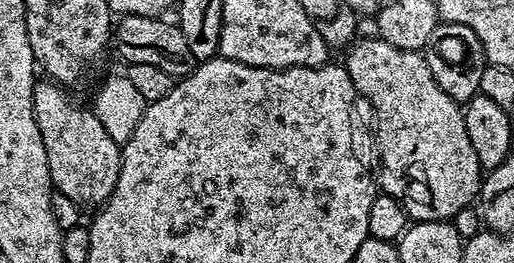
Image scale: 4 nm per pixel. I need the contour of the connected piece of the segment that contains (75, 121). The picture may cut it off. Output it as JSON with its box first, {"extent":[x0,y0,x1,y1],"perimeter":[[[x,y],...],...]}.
{"extent":[33,80,123,208],"perimeter":[[[51,80],[36,81],[33,100],[35,101],[35,119],[45,144],[45,156],[51,173],[51,185],[80,208],[87,206],[102,207],[111,197],[117,184],[123,152],[120,143],[105,132],[101,120],[97,120],[94,109],[82,110],[79,106],[70,106],[66,98],[59,94],[60,87]]]}

